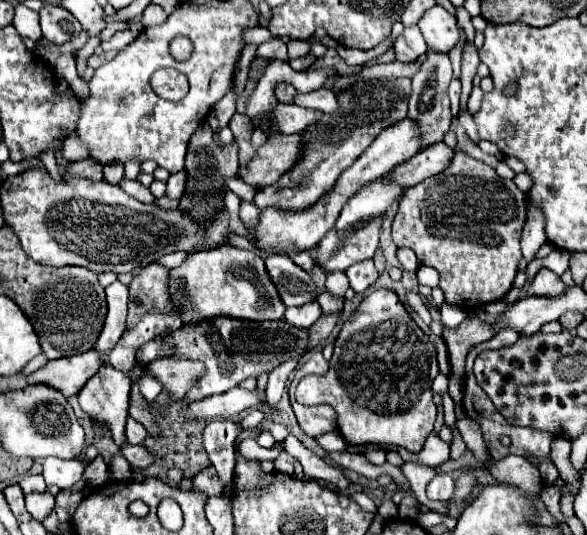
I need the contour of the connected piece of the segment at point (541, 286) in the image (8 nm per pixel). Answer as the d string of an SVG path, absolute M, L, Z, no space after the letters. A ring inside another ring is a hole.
M541 269L531 283L525 283L523 287L513 287L509 291L509 295L503 297L503 303L511 305L511 303L515 303L519 299L525 299L525 297L551 297L551 299L557 299L557 297L565 295L565 291L567 291L567 285L561 281L559 275L555 275L549 269Z

